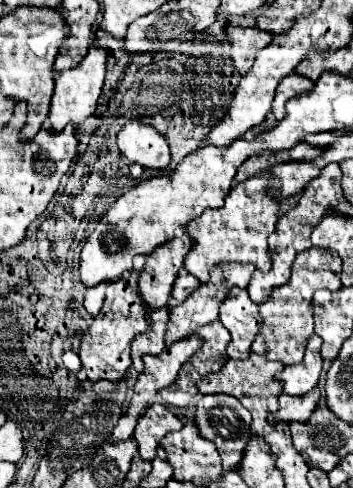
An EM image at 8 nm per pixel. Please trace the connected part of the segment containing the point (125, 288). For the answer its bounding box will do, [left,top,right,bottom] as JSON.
[79,273,149,383]

